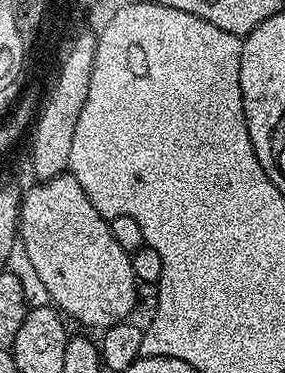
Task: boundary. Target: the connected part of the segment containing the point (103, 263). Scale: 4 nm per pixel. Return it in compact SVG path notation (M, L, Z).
M70 173L55 175L35 185L37 187L23 192L20 201L18 239L22 247L24 243L24 255L33 273L40 278L45 293L53 299L49 300L69 320L77 319L84 327L103 329L125 322L136 307L138 280L132 268L131 254L124 251L118 241L114 241L114 233L110 233L108 228L109 220L103 219L98 209L94 209L90 197L86 197L82 185L78 185Z

